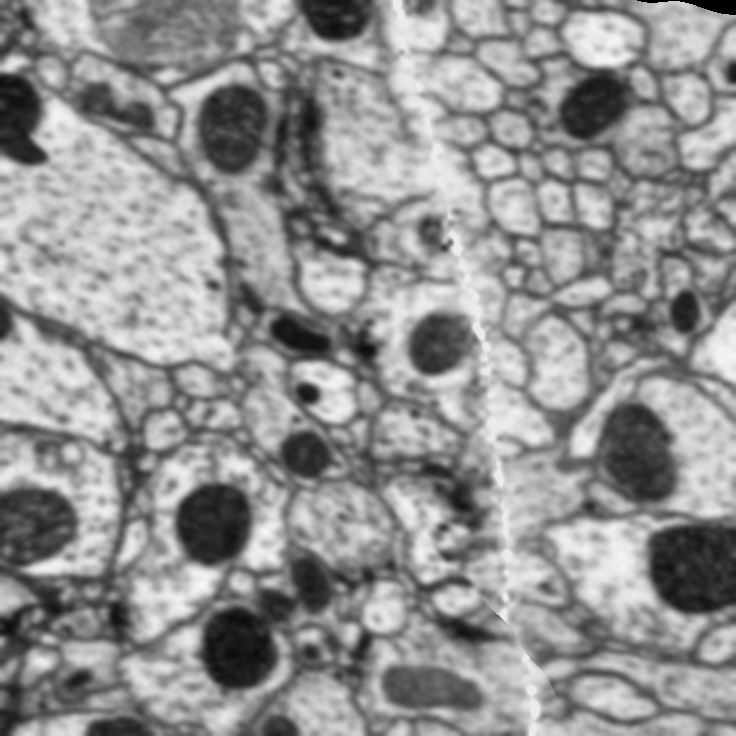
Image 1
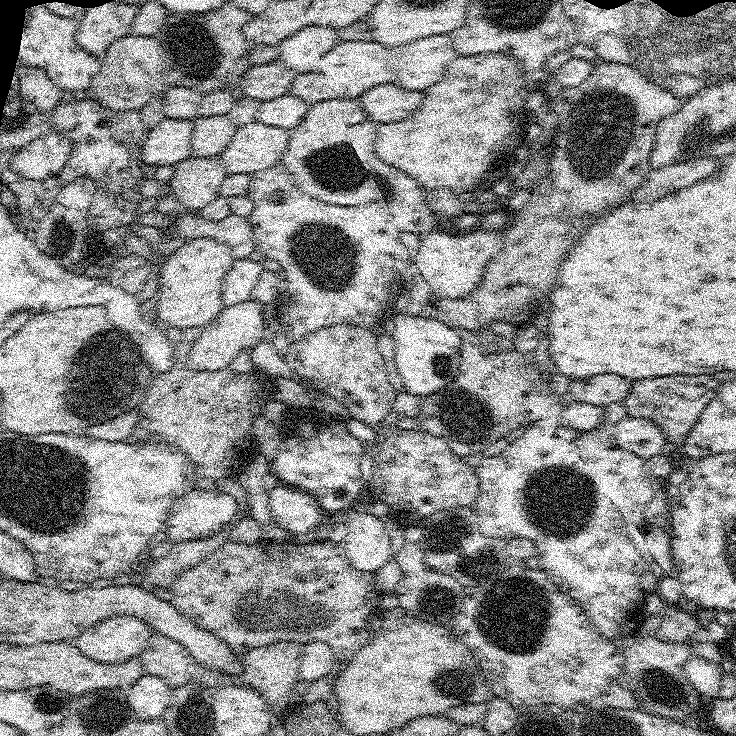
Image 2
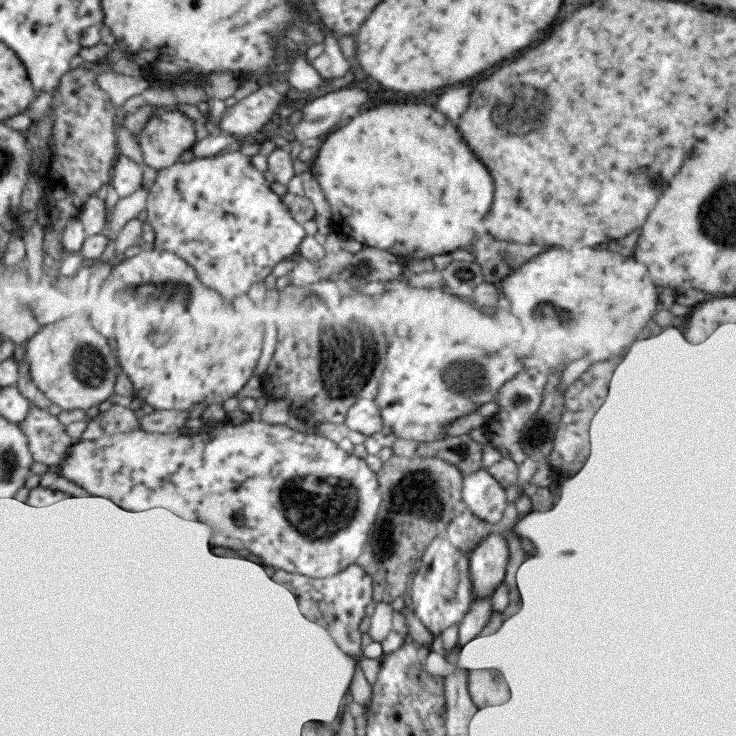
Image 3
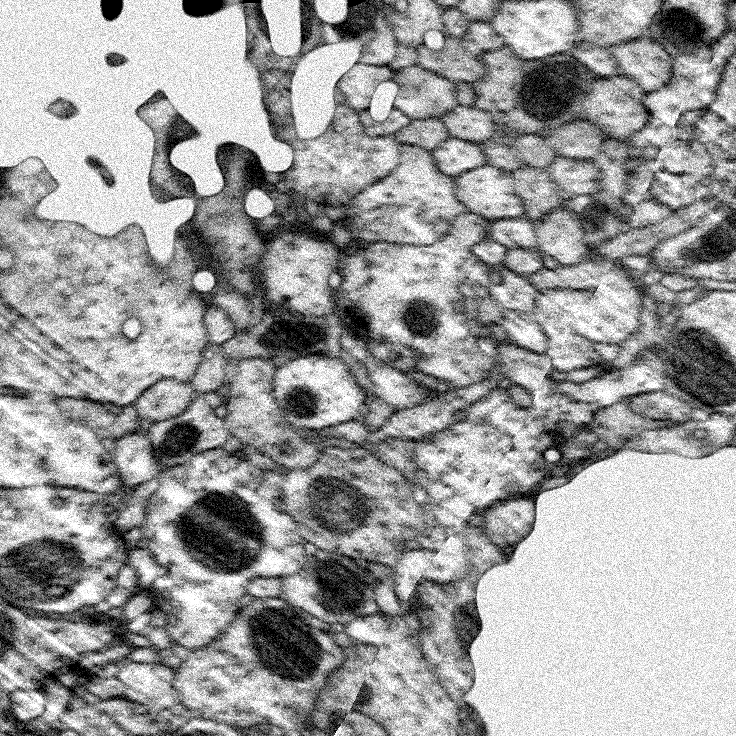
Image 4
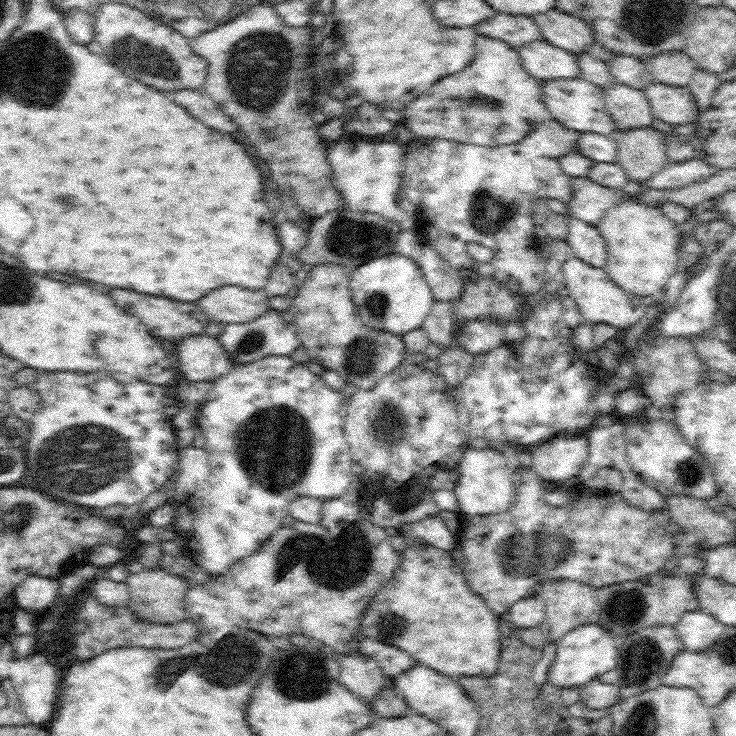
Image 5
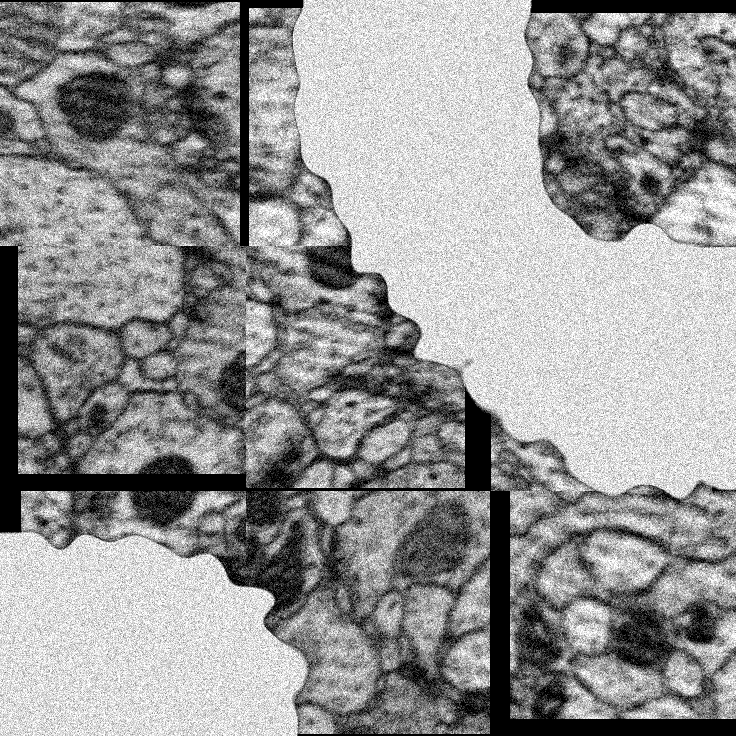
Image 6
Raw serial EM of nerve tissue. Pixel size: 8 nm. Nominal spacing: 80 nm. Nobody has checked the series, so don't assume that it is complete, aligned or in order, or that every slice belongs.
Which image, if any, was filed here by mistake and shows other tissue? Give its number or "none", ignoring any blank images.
3

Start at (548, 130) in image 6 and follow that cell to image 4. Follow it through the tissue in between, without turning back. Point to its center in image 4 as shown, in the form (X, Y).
(575, 176)

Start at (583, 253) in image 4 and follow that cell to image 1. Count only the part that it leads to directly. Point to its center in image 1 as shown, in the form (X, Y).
(563, 256)

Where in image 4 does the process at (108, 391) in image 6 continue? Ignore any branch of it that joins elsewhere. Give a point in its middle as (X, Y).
(133, 455)

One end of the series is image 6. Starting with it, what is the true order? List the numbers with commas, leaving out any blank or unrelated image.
6, 2, 1, 5, 4

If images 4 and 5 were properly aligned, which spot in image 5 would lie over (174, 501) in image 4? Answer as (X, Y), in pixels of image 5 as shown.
(235, 405)

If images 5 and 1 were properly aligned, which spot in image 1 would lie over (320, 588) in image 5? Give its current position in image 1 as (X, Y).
(216, 683)

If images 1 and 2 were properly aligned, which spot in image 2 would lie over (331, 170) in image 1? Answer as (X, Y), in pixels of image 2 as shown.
(487, 159)

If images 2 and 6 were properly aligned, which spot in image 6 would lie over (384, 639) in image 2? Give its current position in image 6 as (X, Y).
(332, 618)

